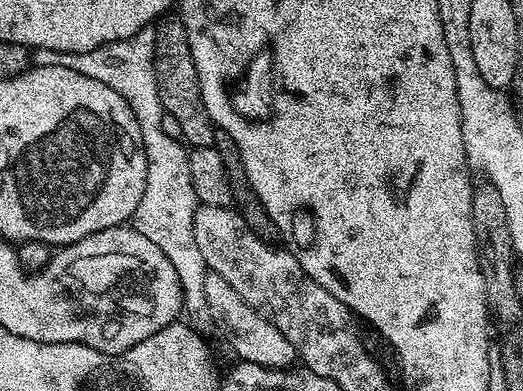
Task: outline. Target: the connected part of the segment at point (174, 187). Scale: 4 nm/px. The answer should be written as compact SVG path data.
M145 27L133 34L133 38L123 38L121 42L100 44L88 52L55 52L49 46L39 46L34 49L33 60L40 68L65 66L69 70L77 70L77 74L97 78L97 82L105 82L109 90L117 90L117 94L129 102L137 124L141 126L141 142L145 146L147 159L145 194L141 194L141 202L133 217L133 227L145 234L145 238L149 238L149 242L153 242L153 246L157 246L157 250L161 250L161 254L173 262L173 270L177 270L183 291L183 312L192 320L188 321L196 329L210 329L211 315L209 305L205 303L205 278L209 269L193 238L193 218L200 203L193 190L193 178L189 178L188 149L182 139L174 135L171 137L163 129L165 113L155 77L154 27Z

